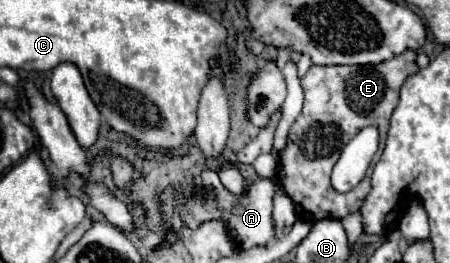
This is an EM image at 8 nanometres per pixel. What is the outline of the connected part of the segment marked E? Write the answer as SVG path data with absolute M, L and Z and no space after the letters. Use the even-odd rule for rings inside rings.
M406 50L376 66L310 66L302 78L304 108L290 126L288 144L280 152L278 164L278 182L296 208L308 212L314 220L342 220L360 208L370 192L370 174L354 190L340 194L330 184L332 166L342 148L362 128L376 126L380 138L386 138L390 116L398 104L398 92L414 72L418 72L414 50Z

